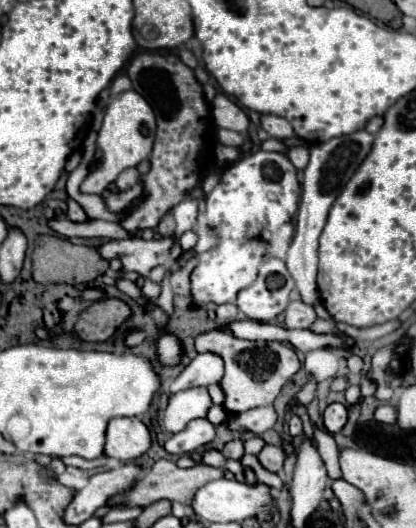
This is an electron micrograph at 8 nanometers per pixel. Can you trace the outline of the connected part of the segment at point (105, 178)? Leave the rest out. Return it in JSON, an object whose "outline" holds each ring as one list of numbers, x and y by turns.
{"outline":[[125,91,113,97,105,111,103,125,99,129,99,139,97,147,101,149,103,165,97,173,95,179,85,179,81,185,81,193,97,193,101,195,115,179,117,175,127,169,127,167,137,167,143,159,149,157,153,149,153,139,155,139,155,113,151,105,137,93,137,91]]}

